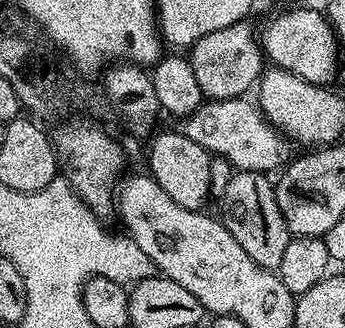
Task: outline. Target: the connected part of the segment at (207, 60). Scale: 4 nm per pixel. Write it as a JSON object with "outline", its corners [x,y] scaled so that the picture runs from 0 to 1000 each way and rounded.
{"outline":[[[704,61],[670,82],[646,82],[646,95],[612,95],[612,107],[588,107],[588,119],[577,119],[545,152],[554,216],[565,216],[565,244],[603,305],[710,296],[719,271],[742,253],[757,207],[771,207],[774,186],[748,104],[733,104],[722,73],[719,61]]]}

